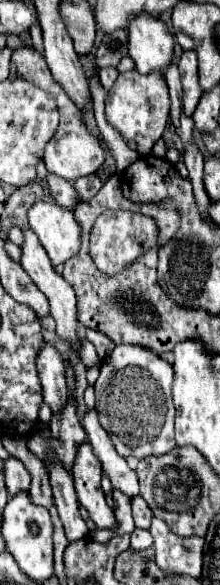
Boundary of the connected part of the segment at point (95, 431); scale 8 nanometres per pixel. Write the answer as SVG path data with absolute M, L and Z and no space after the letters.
M89 410L83 416L83 426L85 432L93 444L95 454L99 456L101 464L103 464L103 472L109 476L113 488L121 490L123 494L127 494L129 498L139 496L139 482L137 482L137 474L135 470L131 470L125 462L123 456L117 454L113 442L109 440L109 434L101 428L99 420L97 420L97 412Z

